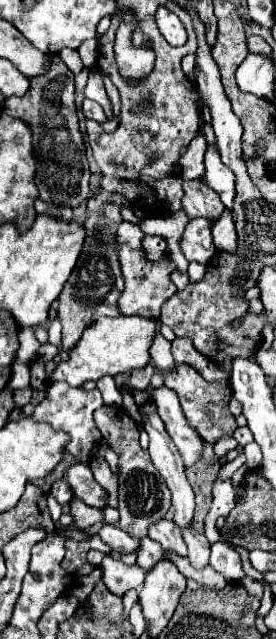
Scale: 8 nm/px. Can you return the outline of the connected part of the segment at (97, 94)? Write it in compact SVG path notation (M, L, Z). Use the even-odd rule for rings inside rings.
M91 69L91 71L89 71L89 81L87 81L87 87L85 87L85 97L97 101L97 103L103 107L103 111L105 111L105 115L107 115L107 121L113 119L111 103L109 103L109 99L107 99L105 87L103 87L103 77L99 75L97 69Z

